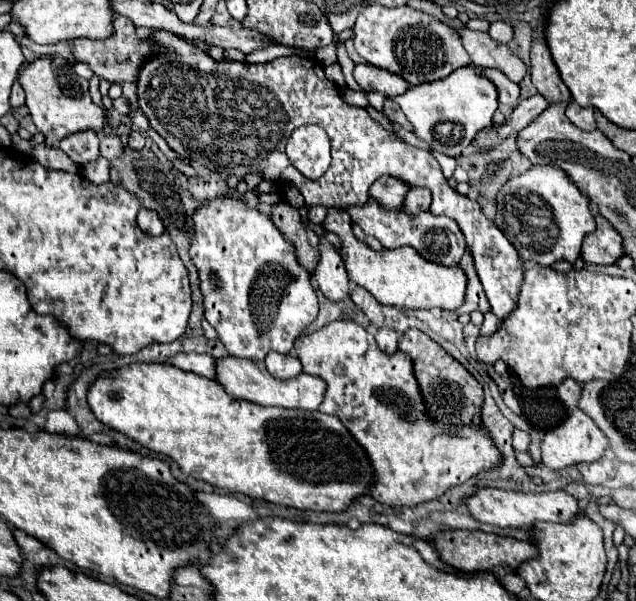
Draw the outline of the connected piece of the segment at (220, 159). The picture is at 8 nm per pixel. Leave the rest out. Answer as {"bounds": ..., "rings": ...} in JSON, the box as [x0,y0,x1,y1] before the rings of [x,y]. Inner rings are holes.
{"bounds":[137,30,523,320],"rings":[[[151,30],[149,36],[145,38],[145,42],[155,50],[155,54],[151,54],[151,56],[141,64],[141,68],[139,68],[139,76],[137,76],[137,98],[139,98],[139,108],[141,108],[143,114],[147,116],[151,128],[153,128],[153,130],[169,144],[169,148],[175,150],[181,158],[189,160],[191,164],[199,164],[199,166],[205,166],[205,168],[209,168],[209,170],[217,170],[217,172],[221,172],[221,174],[235,176],[235,178],[239,178],[239,182],[245,182],[245,176],[247,176],[247,174],[259,174],[263,180],[271,182],[271,184],[273,184],[275,188],[279,188],[279,190],[281,190],[283,186],[295,186],[295,188],[303,194],[303,198],[305,198],[305,202],[307,202],[309,208],[311,208],[311,206],[319,206],[319,204],[321,204],[321,206],[327,206],[327,208],[341,208],[341,210],[347,210],[347,208],[351,208],[351,206],[363,206],[363,204],[367,202],[367,190],[369,190],[369,186],[371,186],[375,180],[379,180],[381,176],[397,178],[397,180],[401,180],[403,184],[407,184],[409,188],[429,188],[429,190],[431,190],[431,196],[433,196],[433,202],[431,202],[431,208],[429,208],[431,214],[435,214],[435,216],[449,216],[449,218],[453,218],[453,220],[459,224],[459,228],[461,228],[461,232],[463,232],[463,236],[465,236],[467,248],[469,248],[469,252],[471,252],[471,256],[473,256],[477,276],[479,276],[479,280],[481,280],[481,284],[483,284],[483,290],[485,290],[485,296],[487,296],[487,300],[489,300],[489,304],[491,304],[491,312],[493,312],[497,318],[501,318],[501,320],[503,320],[505,316],[509,316],[509,312],[513,312],[513,306],[515,306],[515,302],[517,302],[517,290],[519,290],[519,284],[521,284],[521,278],[523,278],[521,260],[519,260],[519,256],[517,256],[517,250],[509,244],[509,240],[501,234],[501,230],[493,224],[493,220],[489,220],[489,218],[481,212],[481,206],[479,206],[477,202],[473,202],[473,200],[469,200],[469,198],[465,198],[465,196],[459,196],[451,186],[447,186],[447,180],[445,180],[445,176],[443,176],[443,172],[441,172],[441,168],[439,168],[439,162],[433,158],[433,154],[431,154],[429,150],[421,150],[421,148],[415,148],[415,146],[411,146],[411,144],[407,144],[407,142],[401,142],[395,134],[391,134],[391,132],[383,130],[379,124],[375,124],[363,108],[345,104],[343,98],[341,98],[341,94],[339,94],[339,88],[337,88],[333,82],[327,84],[327,76],[325,76],[323,64],[321,64],[319,60],[315,60],[315,58],[297,58],[297,56],[281,56],[281,58],[275,58],[275,60],[265,62],[265,64],[247,64],[247,62],[233,62],[233,60],[221,60],[221,62],[217,62],[217,60],[213,60],[213,58],[209,56],[209,52],[205,52],[205,48],[201,48],[199,44],[189,42],[189,40],[185,40],[185,38],[177,38],[177,34],[173,34],[173,32],[169,32],[169,30]],[[303,124],[321,126],[321,128],[327,132],[329,140],[331,140],[331,158],[333,158],[333,160],[331,160],[329,170],[327,170],[319,180],[309,180],[309,178],[301,176],[301,174],[289,164],[287,154],[285,154],[285,142],[287,142],[287,138],[291,136],[291,132],[293,132],[295,128],[299,128],[299,126],[303,126]]]}

